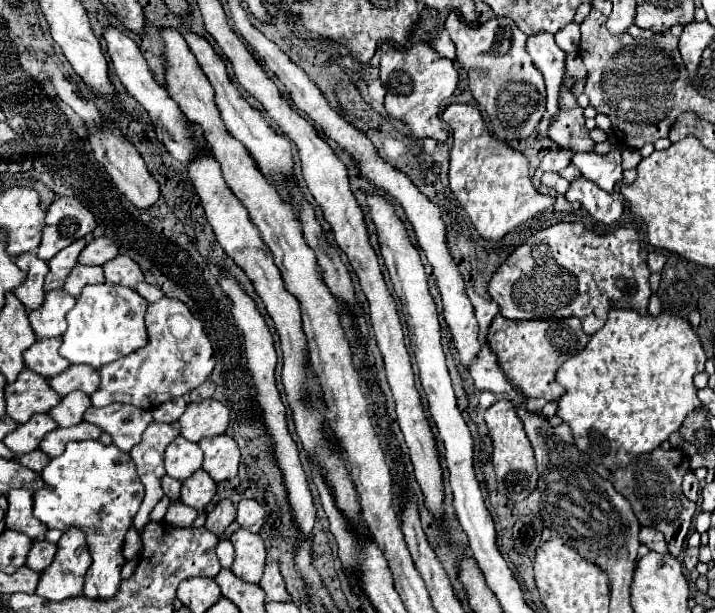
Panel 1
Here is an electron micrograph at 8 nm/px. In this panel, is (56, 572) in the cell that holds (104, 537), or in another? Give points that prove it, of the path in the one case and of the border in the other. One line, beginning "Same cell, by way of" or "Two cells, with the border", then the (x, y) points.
Two cells, with the border (64, 532), (70, 526), (78, 527), (88, 537), (87, 543), (89, 543), (93, 564), (89, 567), (84, 578), (83, 596)

